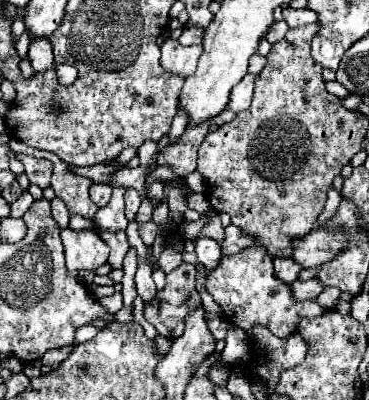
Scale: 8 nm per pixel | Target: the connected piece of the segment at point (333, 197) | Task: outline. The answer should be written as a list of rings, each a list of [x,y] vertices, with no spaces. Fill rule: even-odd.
[[[332,186],[327,194],[327,201],[322,213],[318,217],[318,222],[322,225],[326,220],[331,218],[342,201],[341,194],[336,191]]]

